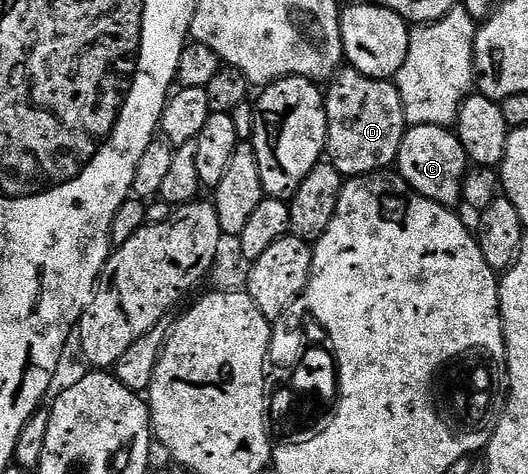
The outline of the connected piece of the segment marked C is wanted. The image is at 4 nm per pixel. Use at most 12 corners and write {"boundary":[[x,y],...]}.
{"boundary":[[414,125],[398,176],[439,205],[462,201],[470,162],[442,125]]}

